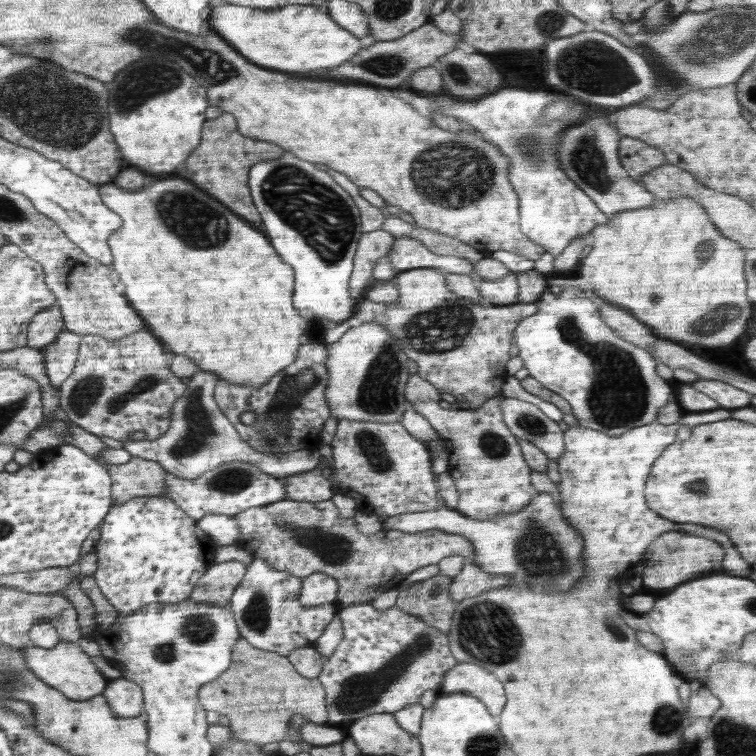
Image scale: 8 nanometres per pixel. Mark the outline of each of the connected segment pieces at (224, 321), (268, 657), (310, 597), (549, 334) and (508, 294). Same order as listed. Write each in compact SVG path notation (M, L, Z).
M164 178L164 180L154 182L148 188L132 190L132 192L122 190L114 182L110 182L99 185L98 191L100 191L102 203L120 216L123 222L122 226L107 238L112 255L110 266L115 275L118 274L120 281L124 283L124 294L127 300L130 300L129 303L138 310L137 313L144 318L145 326L148 326L146 329L150 330L166 348L171 350L172 356L188 356L198 364L200 371L212 371L218 375L219 380L224 379L228 382L238 383L240 386L250 385L251 387L262 386L280 370L294 362L297 348L308 337L311 325L308 325L308 321L293 305L294 271L288 268L288 264L282 262L282 258L276 254L276 250L270 244L271 240L264 236L264 232L252 228L244 220L238 220L225 204L208 196L198 186L194 186L192 182L182 180L182 178Z
M240 638L233 648L232 664L218 678L203 684L198 691L205 710L217 710L230 721L232 739L263 746L280 743L288 735L288 722L302 718L317 725L328 724L326 691L318 679L301 676L287 657L254 648Z
M314 573L303 578L300 602L304 607L316 607L336 603L339 584L335 578L324 573Z
M548 288L534 303L537 311L518 322L513 330L518 356L530 377L548 390L558 393L572 409L580 425L598 432L618 436L624 431L656 421L658 408L668 402L672 394L670 384L656 373L657 361L648 350L620 338L599 314L598 307L585 293L574 288L553 290Z
M511 272L498 280L483 279L478 283L478 288L481 296L480 304L510 305L519 302L517 273Z

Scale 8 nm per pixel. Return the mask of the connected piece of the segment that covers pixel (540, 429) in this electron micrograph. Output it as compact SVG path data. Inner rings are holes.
M504 397L500 404L503 421L510 432L517 438L529 440L557 462L565 450L563 431L558 423L546 417L536 405L518 398Z

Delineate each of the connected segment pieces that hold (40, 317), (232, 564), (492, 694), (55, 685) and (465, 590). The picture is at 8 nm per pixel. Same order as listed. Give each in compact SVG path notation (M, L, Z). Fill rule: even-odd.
M54 302L47 309L35 314L27 328L27 346L41 349L64 330L63 314L59 304Z
M238 560L211 564L197 580L189 598L194 602L226 605L240 584L246 569Z
M458 663L445 676L440 692L466 692L483 702L490 714L500 714L506 702L502 682L472 663Z
M61 641L54 648L39 648L38 646L24 648L22 656L26 661L26 668L42 680L46 686L58 690L68 698L75 701L102 695L106 689L108 680L98 671L98 668L90 661L90 656L84 653L77 642Z
M466 561L462 570L452 577L449 591L452 600L460 602L462 599L472 598L494 588L505 587L510 582L510 575L492 574L477 564Z

